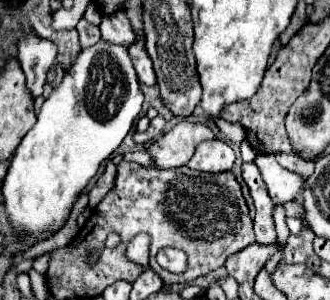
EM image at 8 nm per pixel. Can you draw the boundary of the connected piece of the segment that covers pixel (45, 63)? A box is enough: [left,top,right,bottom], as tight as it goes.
[18,34,58,96]

